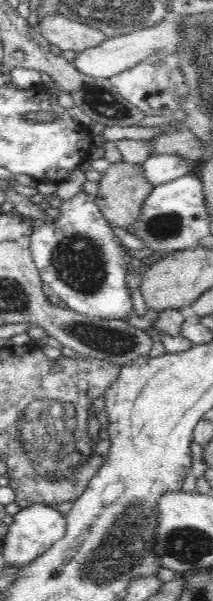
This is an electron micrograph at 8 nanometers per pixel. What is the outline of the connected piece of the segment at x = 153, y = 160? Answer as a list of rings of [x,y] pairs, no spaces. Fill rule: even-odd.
[[[152,155],[142,166],[146,178],[155,186],[195,173],[194,162],[176,155]]]

